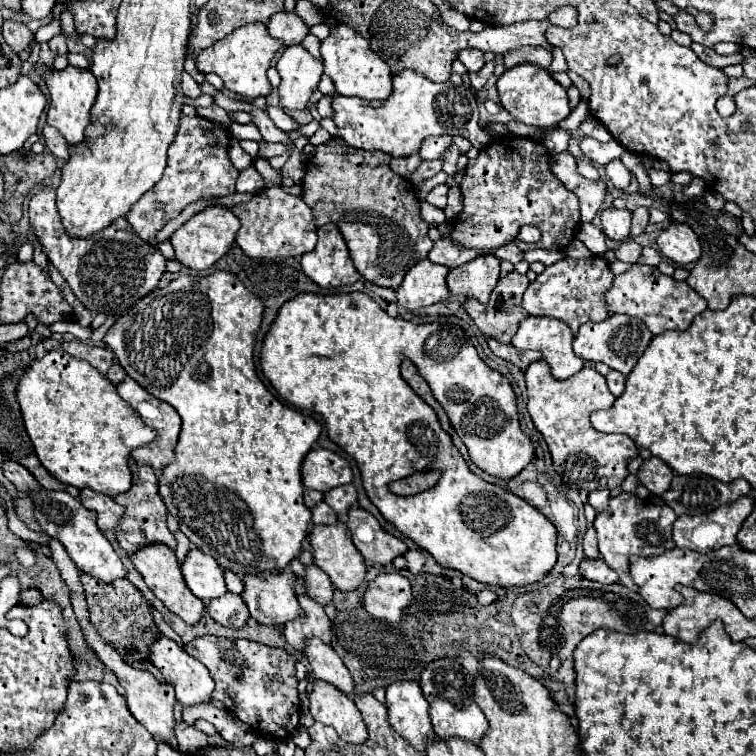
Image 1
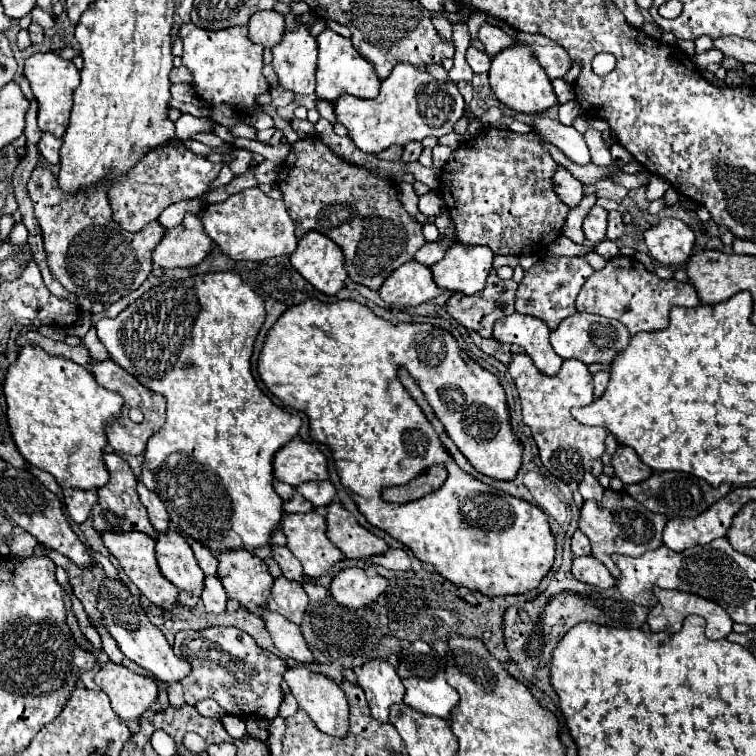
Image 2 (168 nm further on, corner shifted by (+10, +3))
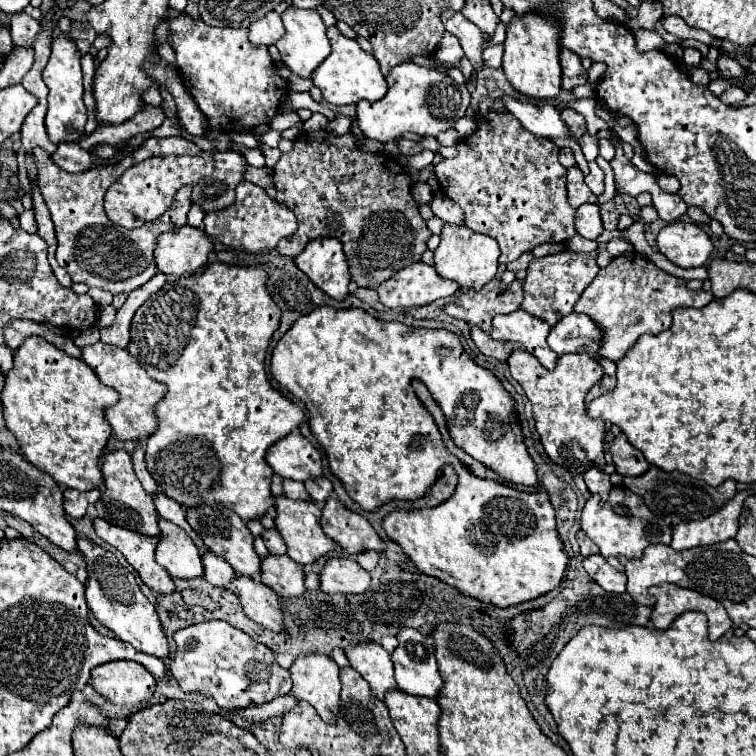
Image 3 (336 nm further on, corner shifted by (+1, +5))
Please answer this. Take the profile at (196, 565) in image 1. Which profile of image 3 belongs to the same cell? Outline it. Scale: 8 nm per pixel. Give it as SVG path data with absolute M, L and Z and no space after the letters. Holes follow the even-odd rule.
M161 519L159 521L159 543L155 559L157 563L171 575L179 579L197 579L203 577L203 563L201 553L193 545L191 537L183 533L183 529L177 529L171 521Z

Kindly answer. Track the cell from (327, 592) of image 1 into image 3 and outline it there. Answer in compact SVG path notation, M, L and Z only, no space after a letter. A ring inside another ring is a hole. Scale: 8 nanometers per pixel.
M277 529L263 531L263 541L265 541L265 545L267 545L267 549L269 549L271 555L285 555L285 541L277 533Z

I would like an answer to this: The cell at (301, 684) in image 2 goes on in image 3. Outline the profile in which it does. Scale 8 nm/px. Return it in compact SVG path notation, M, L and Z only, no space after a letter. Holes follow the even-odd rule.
M299 655L295 659L295 663L289 667L289 673L291 673L291 681L293 681L291 693L299 701L307 701L309 705L313 705L325 723L337 721L337 709L341 705L341 701L339 701L341 683L339 683L337 663L325 655Z

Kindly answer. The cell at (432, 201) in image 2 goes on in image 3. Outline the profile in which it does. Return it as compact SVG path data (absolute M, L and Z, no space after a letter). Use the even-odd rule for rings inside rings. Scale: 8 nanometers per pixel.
M437 193L433 197L431 209L443 221L453 223L453 225L463 225L463 211L453 201L449 201L449 197L445 197L445 193Z

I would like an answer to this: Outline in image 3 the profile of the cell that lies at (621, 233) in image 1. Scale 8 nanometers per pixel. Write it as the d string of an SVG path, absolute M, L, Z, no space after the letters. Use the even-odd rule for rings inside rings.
M581 205L577 209L575 215L575 229L579 235L583 235L585 239L597 239L603 233L603 225L601 225L601 211L599 205Z

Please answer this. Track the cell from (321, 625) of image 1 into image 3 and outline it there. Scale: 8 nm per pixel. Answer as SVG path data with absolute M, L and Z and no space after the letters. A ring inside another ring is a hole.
M269 555L261 563L261 581L283 599L299 599L305 589L303 567L289 555Z

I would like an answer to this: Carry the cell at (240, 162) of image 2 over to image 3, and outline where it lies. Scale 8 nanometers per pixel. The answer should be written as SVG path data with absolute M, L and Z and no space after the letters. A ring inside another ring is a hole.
M237 151L215 153L215 173L205 177L199 185L193 187L191 201L199 203L205 211L225 209L235 199L235 187L243 181L247 171L247 159Z

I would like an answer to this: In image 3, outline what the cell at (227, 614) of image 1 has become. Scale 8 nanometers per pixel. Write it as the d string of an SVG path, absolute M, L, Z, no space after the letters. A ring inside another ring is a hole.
M205 553L203 555L203 567L205 567L205 579L213 587L225 589L233 581L233 577L235 577L233 567L229 563L225 563L221 557L213 555L213 553Z

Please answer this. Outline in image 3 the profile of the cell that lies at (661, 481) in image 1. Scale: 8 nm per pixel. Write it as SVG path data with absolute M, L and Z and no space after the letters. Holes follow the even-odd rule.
M623 433L615 437L609 449L613 453L613 463L617 467L617 473L623 477L637 477L651 467L649 461L643 457L643 453L637 447L633 447Z

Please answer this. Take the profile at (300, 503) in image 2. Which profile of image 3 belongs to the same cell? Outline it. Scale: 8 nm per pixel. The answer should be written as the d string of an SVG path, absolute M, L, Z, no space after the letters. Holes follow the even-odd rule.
M285 479L285 481L283 481L283 487L285 487L285 497L289 497L289 499L293 499L293 501L307 501L307 499L309 499L309 493L307 493L305 485L299 483L299 481Z

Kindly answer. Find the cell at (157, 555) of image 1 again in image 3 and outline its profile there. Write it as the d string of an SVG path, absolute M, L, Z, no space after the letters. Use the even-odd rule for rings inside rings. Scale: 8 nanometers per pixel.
M95 519L93 521L97 535L113 545L115 549L119 549L127 563L139 573L139 577L143 579L143 583L159 595L167 595L175 591L175 583L169 577L169 573L165 573L165 569L161 569L161 565L157 565L155 561L155 545L157 545L157 537L147 537L147 535L139 535L135 531L129 529L121 529L115 527L103 519Z

